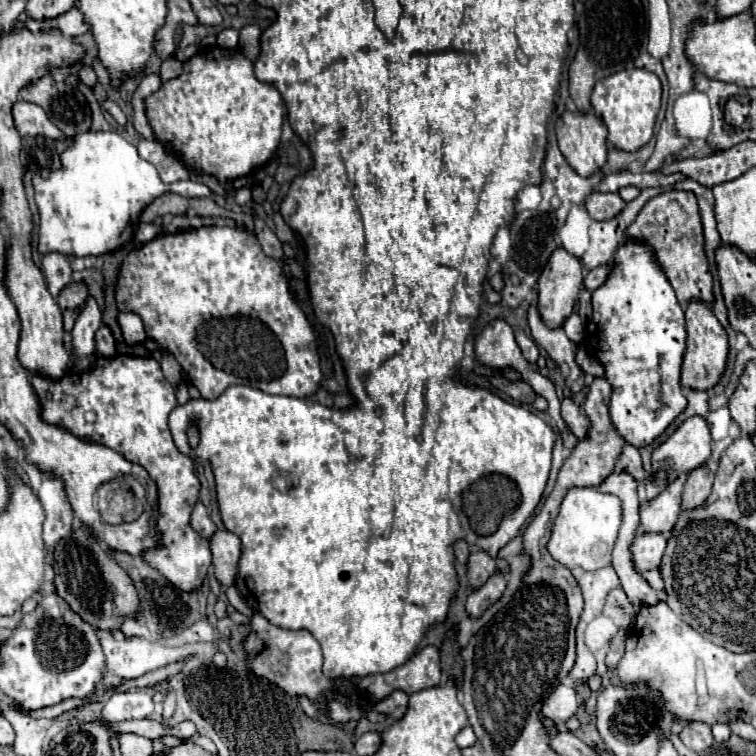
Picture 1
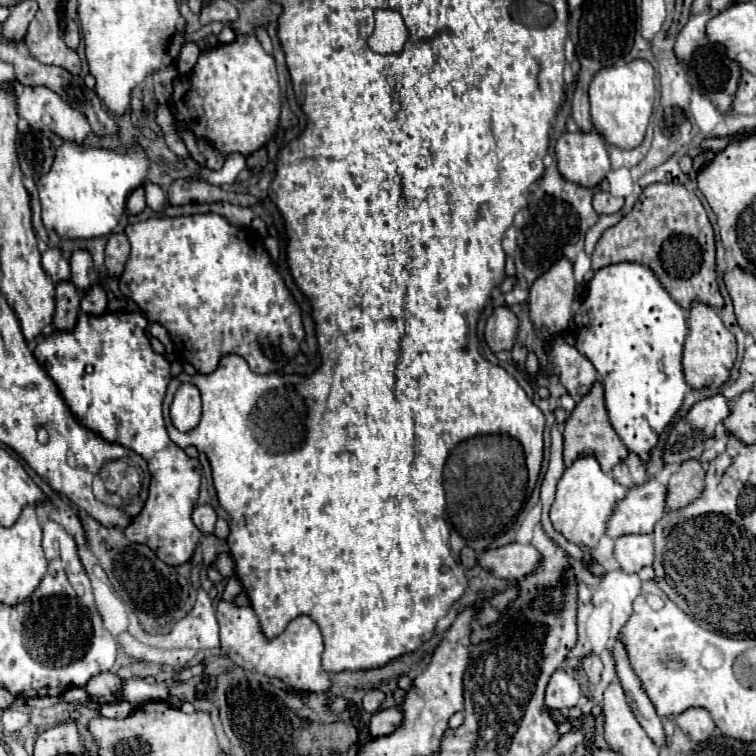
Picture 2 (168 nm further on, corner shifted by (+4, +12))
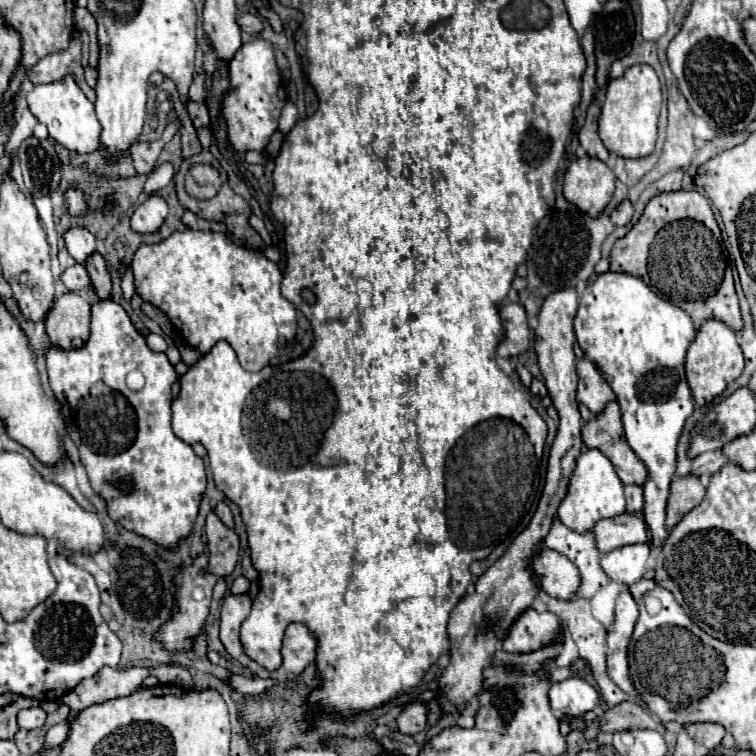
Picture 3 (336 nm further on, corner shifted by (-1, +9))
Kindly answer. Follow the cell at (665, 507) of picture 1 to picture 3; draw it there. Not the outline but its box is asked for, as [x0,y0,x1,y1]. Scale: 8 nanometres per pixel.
[593,511,649,553]

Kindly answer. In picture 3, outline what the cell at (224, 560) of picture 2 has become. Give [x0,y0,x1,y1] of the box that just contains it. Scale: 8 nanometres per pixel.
[207,511,239,577]

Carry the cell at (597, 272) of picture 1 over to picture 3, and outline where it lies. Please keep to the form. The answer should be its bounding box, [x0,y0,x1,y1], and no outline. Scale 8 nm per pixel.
[609,189,743,331]

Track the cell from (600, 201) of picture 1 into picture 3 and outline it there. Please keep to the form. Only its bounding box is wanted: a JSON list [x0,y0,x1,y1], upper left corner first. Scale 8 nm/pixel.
[611,199,633,225]

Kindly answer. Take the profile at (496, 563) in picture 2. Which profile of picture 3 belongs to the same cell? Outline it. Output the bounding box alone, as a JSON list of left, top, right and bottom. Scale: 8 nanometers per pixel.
[531,549,579,599]

